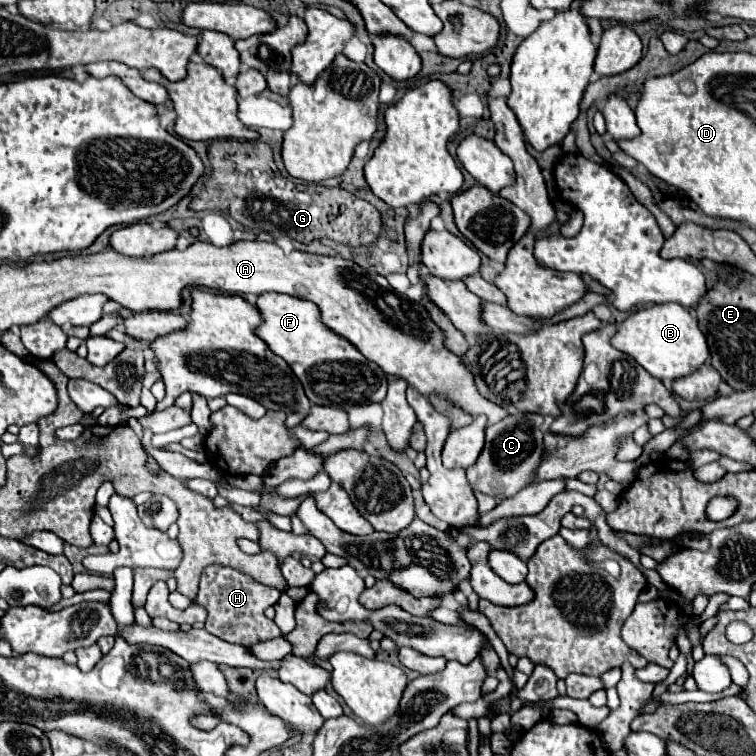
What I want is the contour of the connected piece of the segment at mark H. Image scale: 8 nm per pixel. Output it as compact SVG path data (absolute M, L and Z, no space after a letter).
M209 565L201 575L201 585L195 603L207 609L205 629L229 643L241 643L249 647L281 635L275 621L265 617L267 607L277 603L277 589L257 583L248 575L231 567Z

